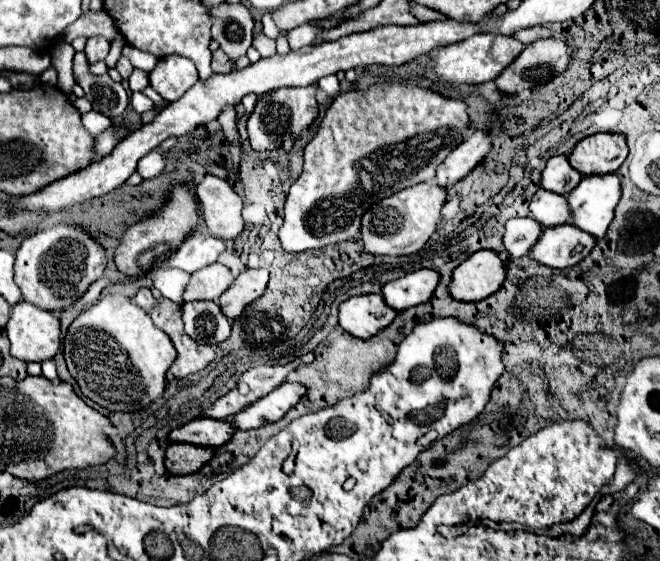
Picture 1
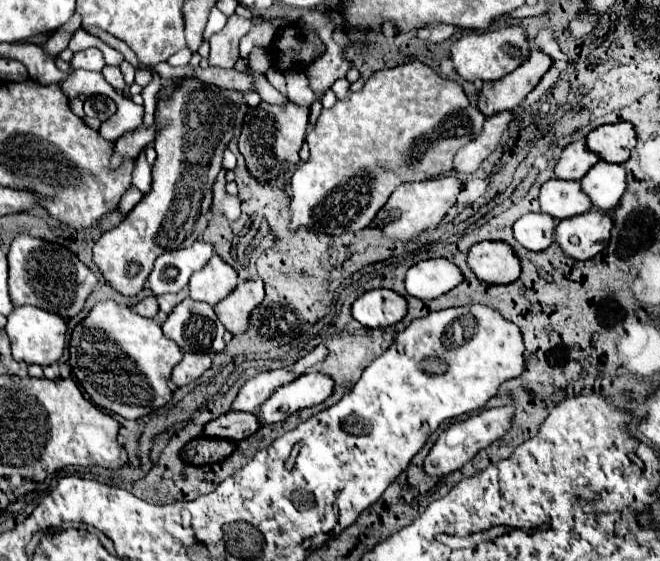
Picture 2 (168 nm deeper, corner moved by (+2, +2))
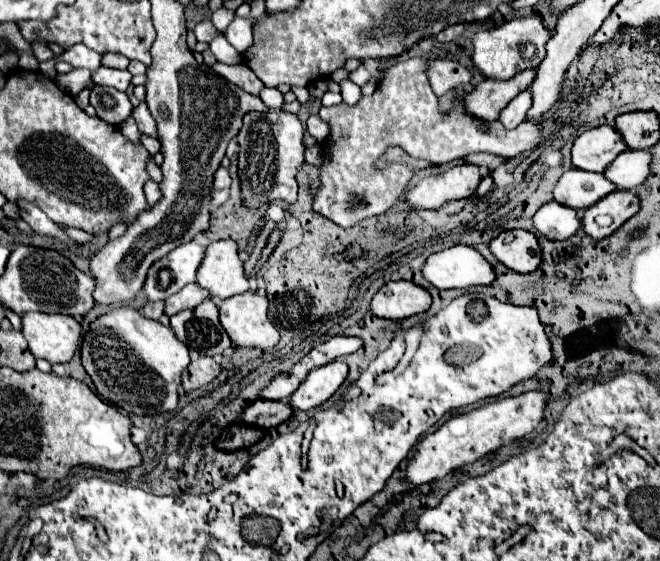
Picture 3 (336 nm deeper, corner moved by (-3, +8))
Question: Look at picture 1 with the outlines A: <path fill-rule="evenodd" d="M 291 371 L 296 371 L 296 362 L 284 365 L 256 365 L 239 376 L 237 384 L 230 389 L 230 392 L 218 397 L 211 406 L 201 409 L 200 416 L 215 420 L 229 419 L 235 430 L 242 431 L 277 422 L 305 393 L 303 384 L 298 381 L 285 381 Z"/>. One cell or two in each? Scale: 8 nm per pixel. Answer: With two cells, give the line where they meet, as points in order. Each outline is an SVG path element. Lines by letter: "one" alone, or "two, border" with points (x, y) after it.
A: two, border (284, 382), (237, 411), (230, 419)

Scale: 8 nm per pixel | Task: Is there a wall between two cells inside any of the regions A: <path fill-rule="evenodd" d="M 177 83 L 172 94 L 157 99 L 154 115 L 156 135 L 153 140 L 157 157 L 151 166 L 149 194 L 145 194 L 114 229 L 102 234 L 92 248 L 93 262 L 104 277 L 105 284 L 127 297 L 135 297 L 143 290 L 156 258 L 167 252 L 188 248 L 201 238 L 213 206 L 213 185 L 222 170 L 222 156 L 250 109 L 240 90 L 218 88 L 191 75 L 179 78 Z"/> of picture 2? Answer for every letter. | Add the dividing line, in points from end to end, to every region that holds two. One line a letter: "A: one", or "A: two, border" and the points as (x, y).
A: one

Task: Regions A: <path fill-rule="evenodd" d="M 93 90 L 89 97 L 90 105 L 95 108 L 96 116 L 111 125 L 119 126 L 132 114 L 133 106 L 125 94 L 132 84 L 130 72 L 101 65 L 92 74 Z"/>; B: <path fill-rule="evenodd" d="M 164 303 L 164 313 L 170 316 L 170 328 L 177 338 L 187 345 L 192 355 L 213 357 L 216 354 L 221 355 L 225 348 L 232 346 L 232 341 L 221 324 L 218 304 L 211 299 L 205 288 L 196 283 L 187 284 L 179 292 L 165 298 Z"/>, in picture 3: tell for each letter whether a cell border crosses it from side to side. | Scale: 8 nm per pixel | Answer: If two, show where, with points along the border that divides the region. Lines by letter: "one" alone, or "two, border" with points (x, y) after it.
A: two, border (95, 85), (112, 86), (124, 92)
B: two, border (210, 298), (207, 297), (196, 306), (182, 309), (170, 317)

